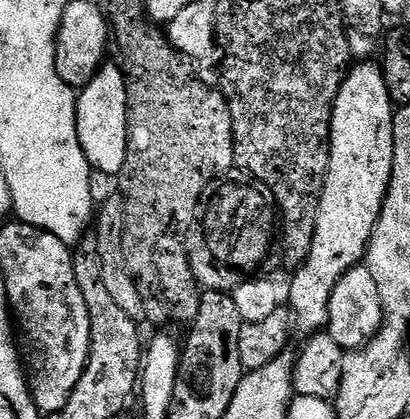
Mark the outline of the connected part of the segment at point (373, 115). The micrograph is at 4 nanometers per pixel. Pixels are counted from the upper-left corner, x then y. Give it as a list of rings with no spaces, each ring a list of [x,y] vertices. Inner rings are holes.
[[[360,62],[345,76],[332,108],[332,145],[328,155],[328,176],[324,179],[324,193],[320,195],[320,213],[316,219],[314,242],[301,268],[295,269],[292,284],[287,285],[290,315],[297,333],[319,332],[328,323],[330,296],[334,286],[350,269],[365,259],[374,226],[380,217],[384,199],[390,186],[394,166],[394,105],[386,90],[384,74],[379,63]]]

